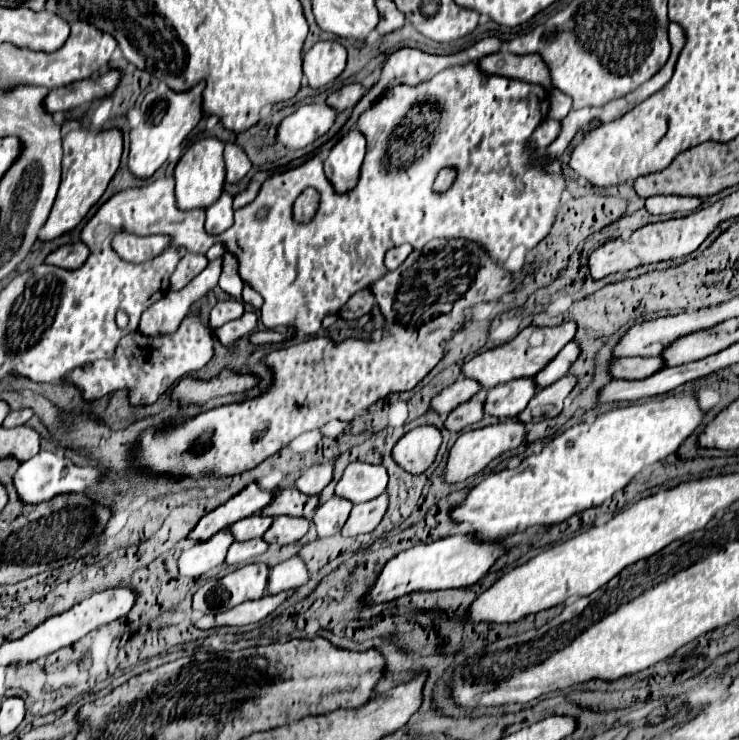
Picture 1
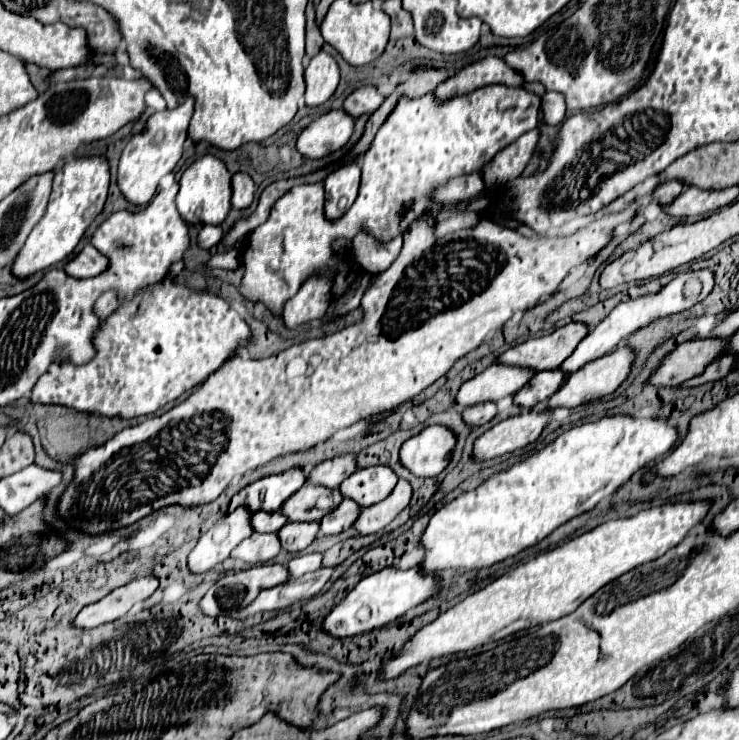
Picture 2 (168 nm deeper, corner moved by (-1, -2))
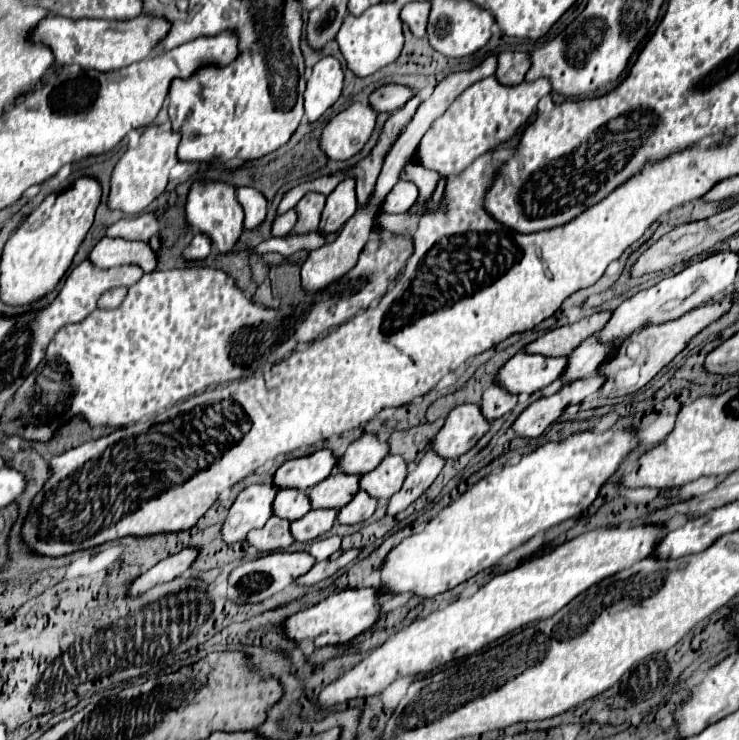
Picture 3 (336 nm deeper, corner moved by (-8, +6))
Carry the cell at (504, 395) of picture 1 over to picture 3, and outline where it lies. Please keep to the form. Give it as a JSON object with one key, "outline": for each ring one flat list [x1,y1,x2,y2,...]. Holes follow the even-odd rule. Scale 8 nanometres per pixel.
{"outline":[[588,337,568,355,568,365,560,379,576,381,594,375,598,365,608,357,608,349,614,345,618,345,618,339,612,343,602,343,598,341,598,337]]}

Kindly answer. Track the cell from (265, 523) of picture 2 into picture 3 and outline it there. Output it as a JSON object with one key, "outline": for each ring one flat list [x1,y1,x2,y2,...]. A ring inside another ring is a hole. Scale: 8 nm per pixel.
{"outline":[[282,489,274,499,274,515,280,519,300,519,310,511,310,501,306,491,300,489]]}

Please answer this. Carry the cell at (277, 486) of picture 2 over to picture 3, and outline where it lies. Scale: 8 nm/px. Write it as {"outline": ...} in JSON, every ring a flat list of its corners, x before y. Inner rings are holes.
{"outline":[[320,449,312,455,286,461,272,477,276,489,310,489,326,479,336,465,336,457,328,449]]}

